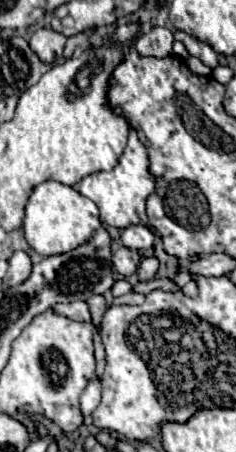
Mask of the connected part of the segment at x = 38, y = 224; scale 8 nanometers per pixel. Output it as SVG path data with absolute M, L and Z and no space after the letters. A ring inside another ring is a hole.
M48 180L36 186L34 192L30 194L22 230L26 234L28 244L40 256L52 256L52 254L66 254L78 248L80 244L88 242L100 226L102 226L100 212L90 198L84 198L80 192L76 192L70 186Z

